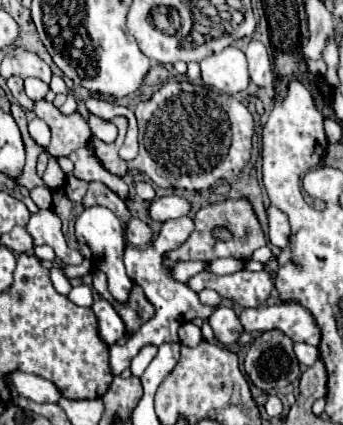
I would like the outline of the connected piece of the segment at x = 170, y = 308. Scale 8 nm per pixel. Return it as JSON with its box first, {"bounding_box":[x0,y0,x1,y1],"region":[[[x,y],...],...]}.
{"bounding_box":[111,217,215,375],"region":[[[181,217],[181,219],[171,219],[165,221],[165,227],[161,227],[157,239],[149,245],[149,247],[127,247],[125,249],[125,267],[127,267],[127,275],[129,279],[139,285],[145,293],[145,297],[153,303],[155,307],[155,315],[153,319],[149,319],[147,323],[141,325],[141,329],[133,335],[129,335],[129,341],[125,345],[113,345],[111,347],[111,371],[113,375],[121,375],[123,369],[127,369],[131,365],[131,359],[139,353],[139,349],[143,345],[161,345],[165,341],[179,341],[177,337],[177,329],[181,323],[187,323],[195,317],[207,319],[215,307],[205,307],[199,301],[199,295],[195,291],[191,291],[185,283],[179,283],[175,279],[169,277],[169,269],[163,269],[161,261],[163,261],[163,253],[177,249],[181,243],[185,243],[185,239],[191,235],[193,231],[193,219],[191,217]]]}

